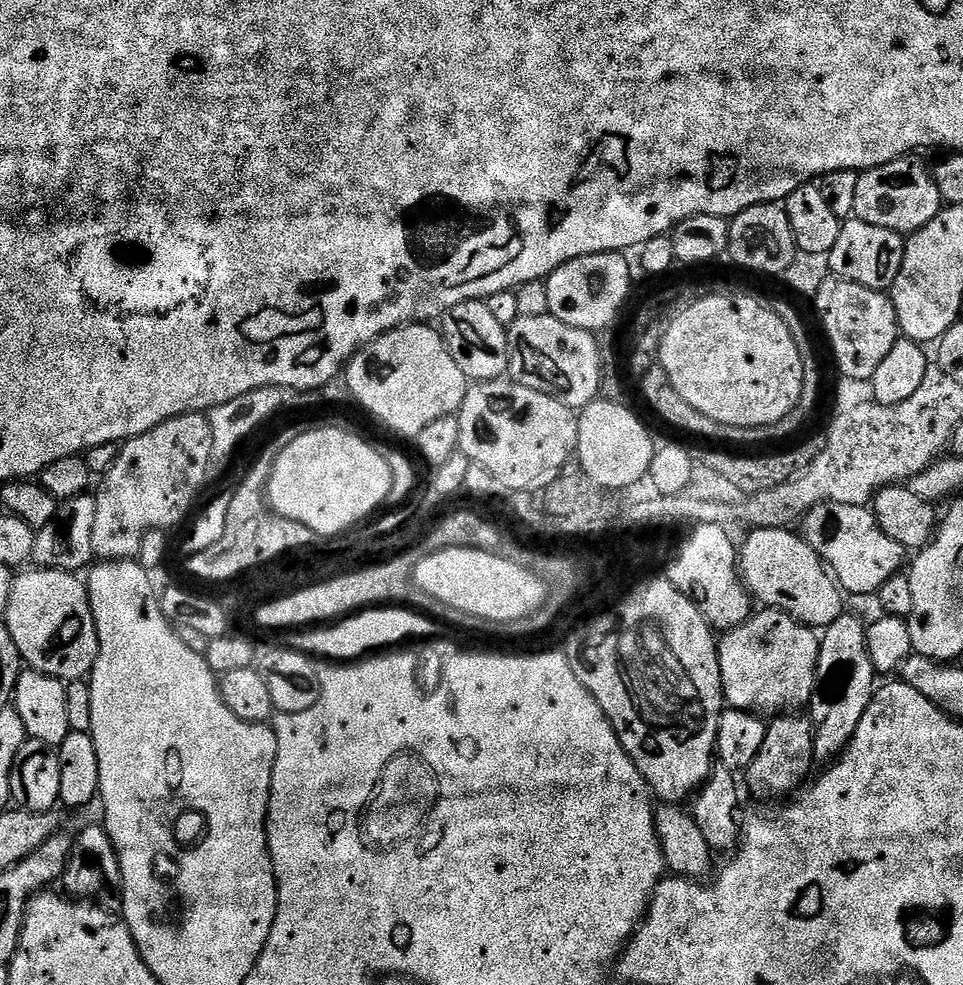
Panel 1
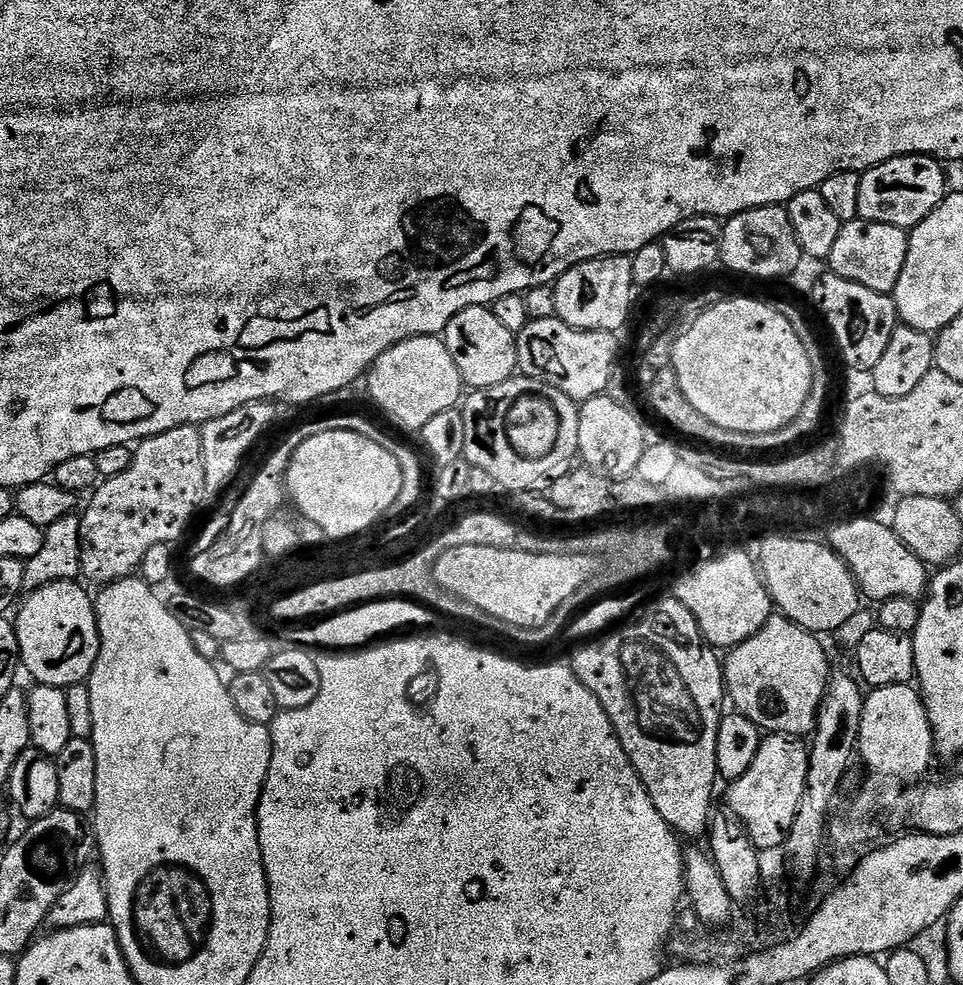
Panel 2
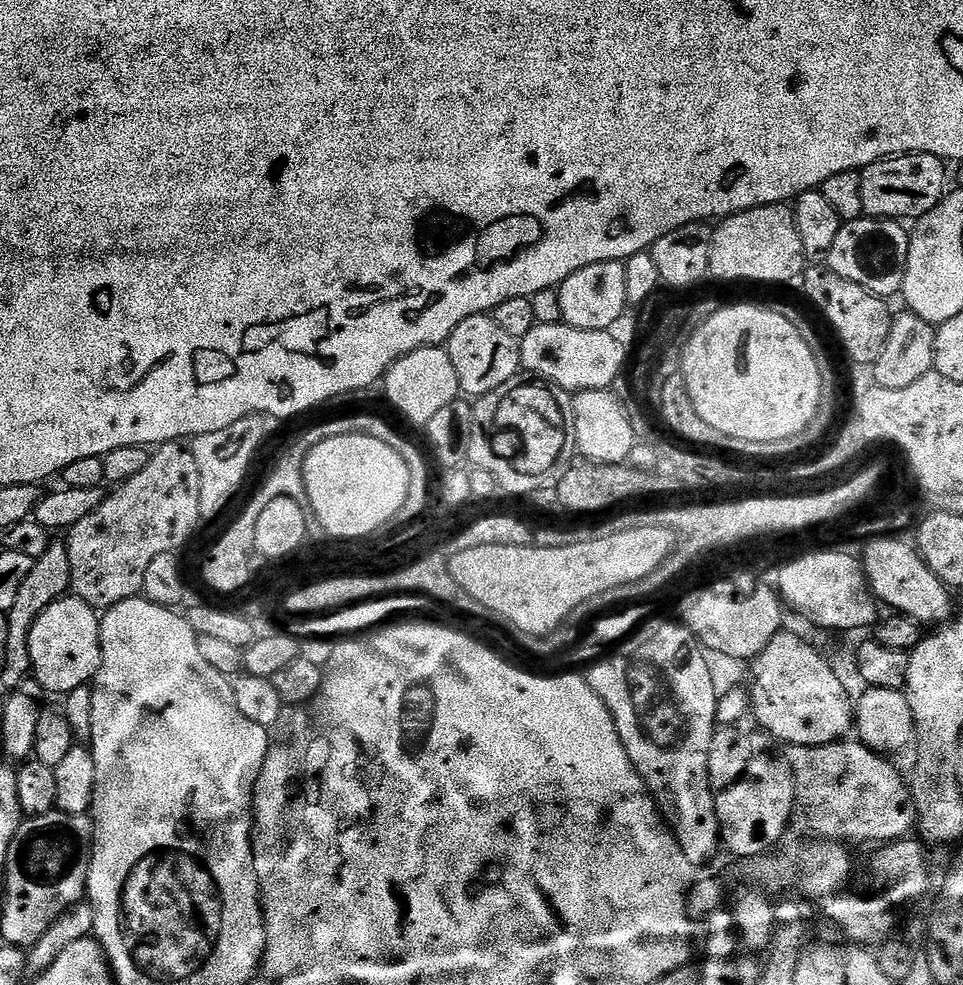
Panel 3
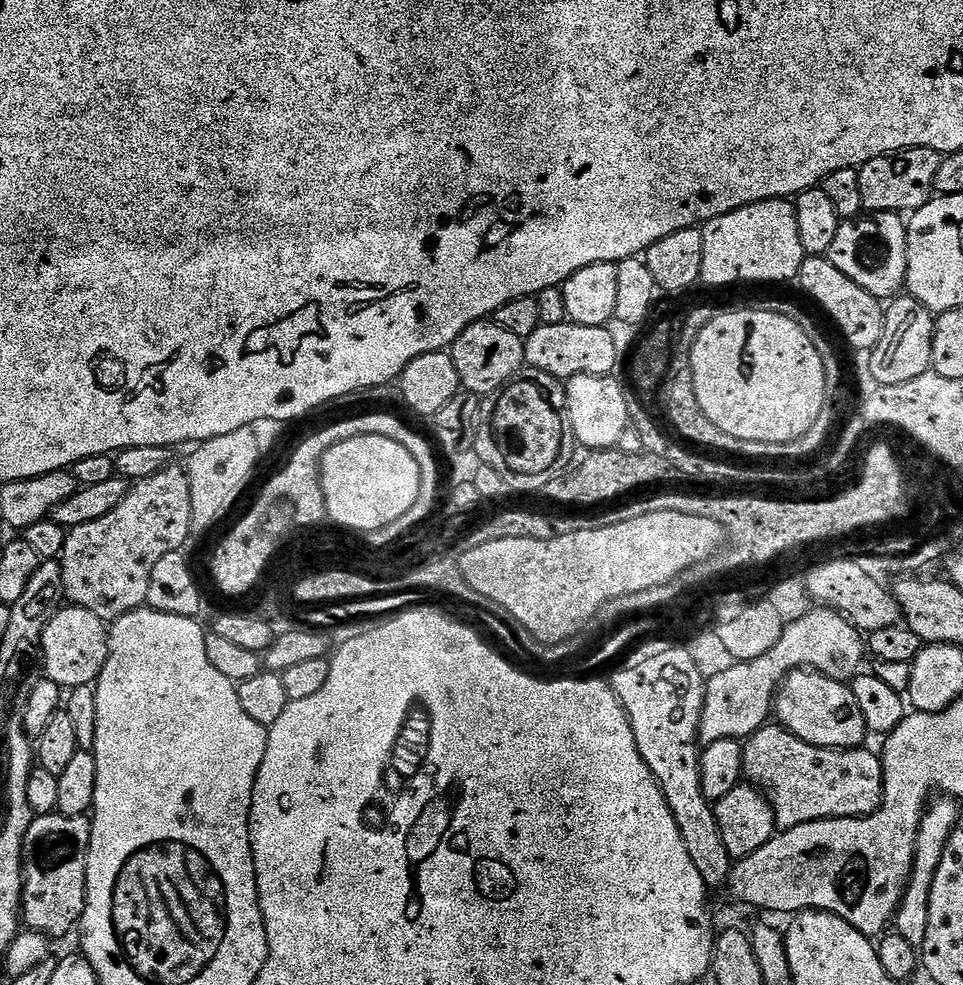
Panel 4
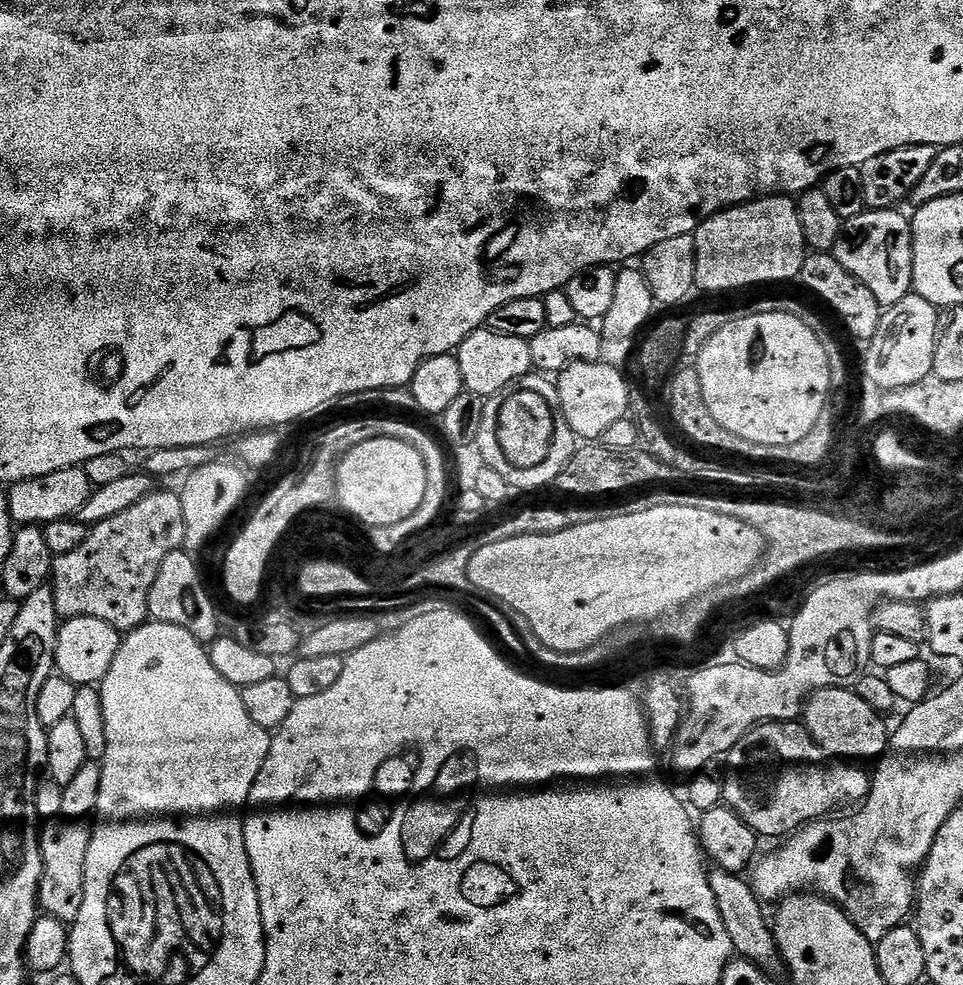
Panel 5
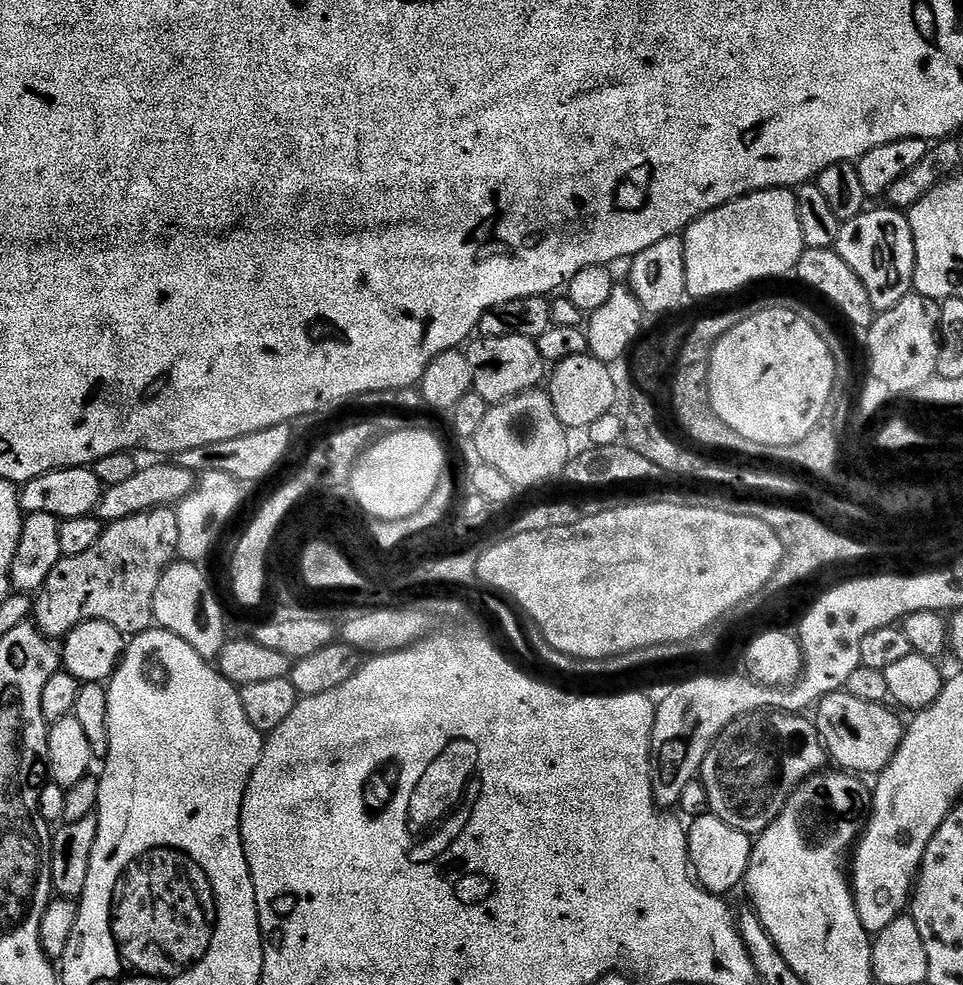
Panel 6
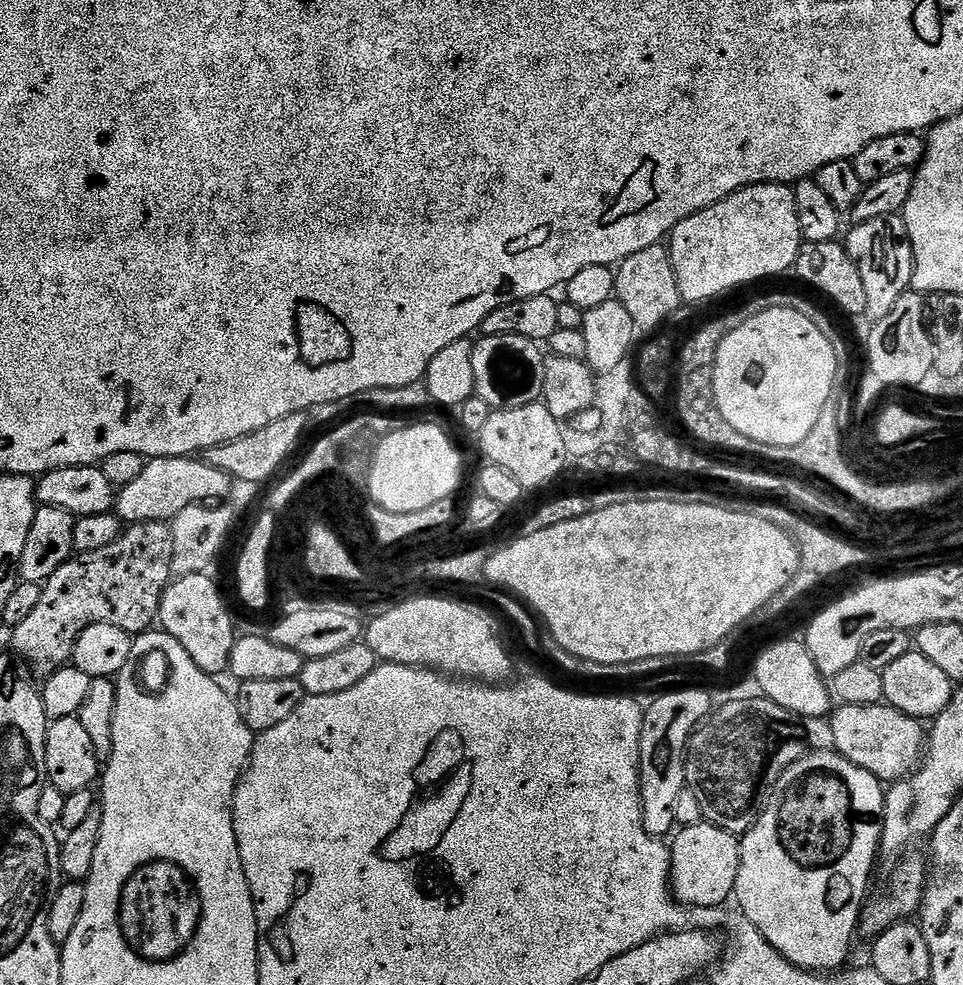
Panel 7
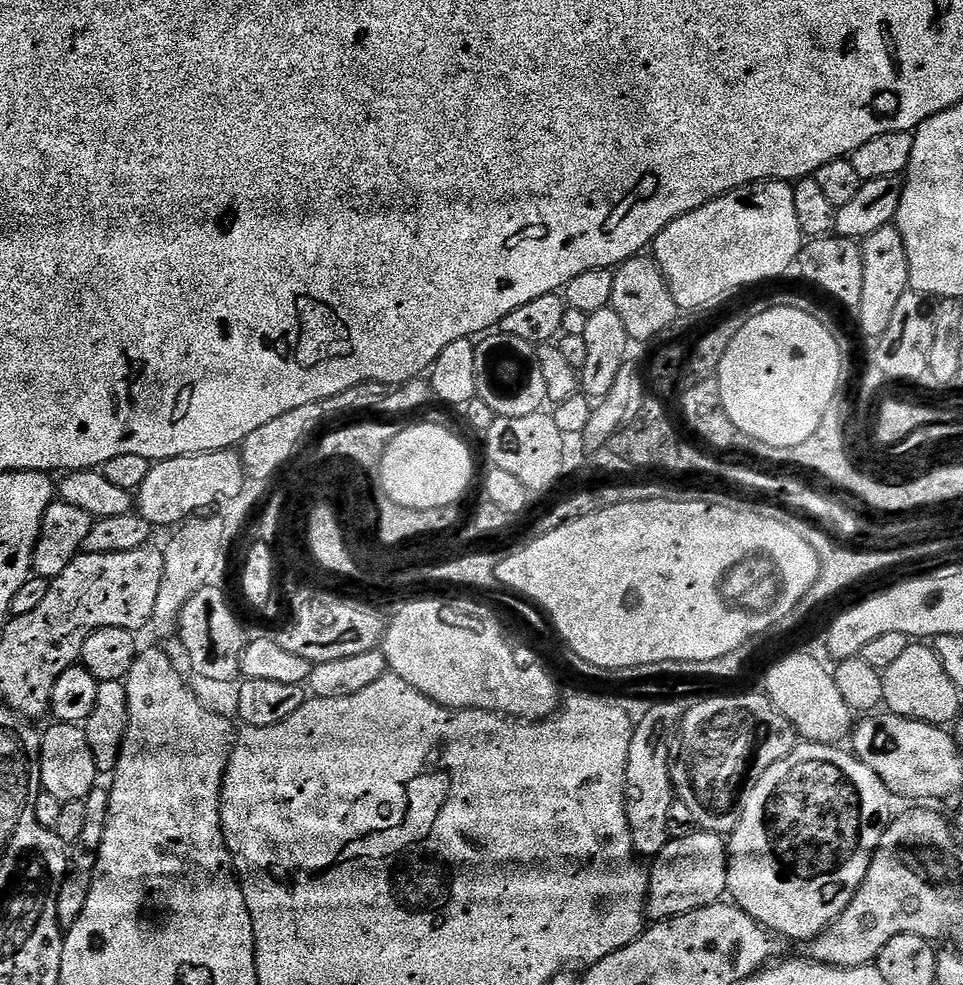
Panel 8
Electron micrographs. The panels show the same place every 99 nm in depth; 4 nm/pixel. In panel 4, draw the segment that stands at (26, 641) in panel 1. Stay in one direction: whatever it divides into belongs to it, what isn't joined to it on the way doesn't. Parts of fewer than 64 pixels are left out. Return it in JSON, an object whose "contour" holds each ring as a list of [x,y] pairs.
{"contour":[[[75,606],[61,607],[56,617],[44,631],[42,645],[42,672],[62,690],[95,684],[100,671],[108,660],[108,638],[110,632],[105,621],[97,618],[90,610]]]}

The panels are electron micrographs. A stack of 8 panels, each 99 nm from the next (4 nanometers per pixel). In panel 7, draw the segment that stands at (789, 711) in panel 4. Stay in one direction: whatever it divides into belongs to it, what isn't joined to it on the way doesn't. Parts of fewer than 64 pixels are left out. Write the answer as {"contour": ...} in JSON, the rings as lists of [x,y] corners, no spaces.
{"contour":[[[887,702],[845,704],[831,713],[831,720],[831,747],[862,770],[877,776],[882,782],[903,780],[909,774],[915,773],[925,755],[925,725],[912,716],[902,714]]]}

